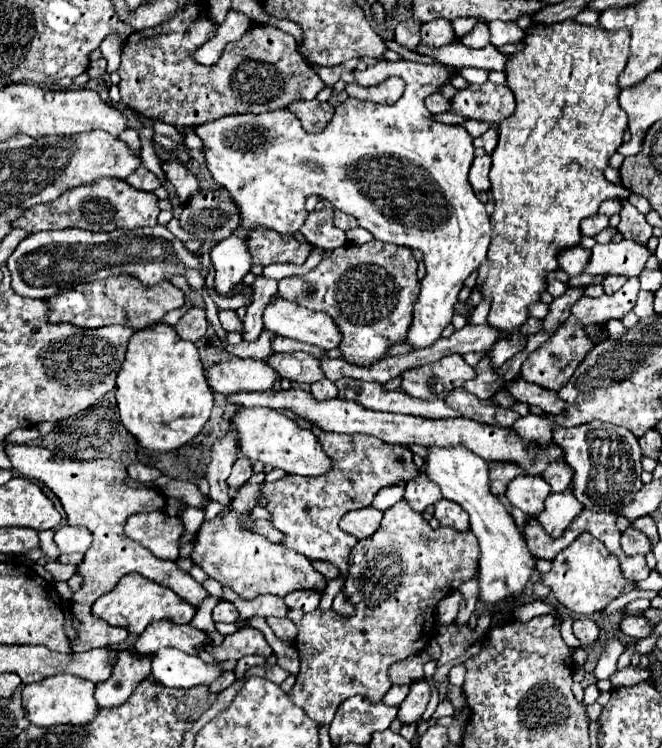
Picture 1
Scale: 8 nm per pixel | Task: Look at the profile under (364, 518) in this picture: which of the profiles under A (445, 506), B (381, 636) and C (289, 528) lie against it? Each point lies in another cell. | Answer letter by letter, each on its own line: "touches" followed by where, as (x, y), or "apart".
A: apart
B: touches (376, 529)
C: touches (344, 515)

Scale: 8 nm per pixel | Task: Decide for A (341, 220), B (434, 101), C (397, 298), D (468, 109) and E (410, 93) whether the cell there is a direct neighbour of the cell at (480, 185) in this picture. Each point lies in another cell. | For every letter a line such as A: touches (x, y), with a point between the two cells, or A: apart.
A: apart
B: apart
C: apart
D: apart
E: touches (468, 175)

